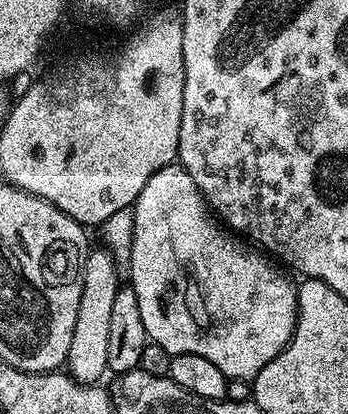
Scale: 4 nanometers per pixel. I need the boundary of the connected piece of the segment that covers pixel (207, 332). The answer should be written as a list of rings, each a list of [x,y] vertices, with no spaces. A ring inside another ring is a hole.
[[[182,165],[163,167],[157,173],[153,173],[153,177],[149,177],[149,181],[145,181],[145,189],[141,189],[141,193],[136,197],[133,210],[135,228],[133,229],[133,245],[129,260],[129,266],[131,266],[129,286],[135,291],[137,309],[141,309],[141,321],[145,325],[148,340],[154,346],[156,343],[161,350],[167,351],[168,356],[196,355],[205,357],[205,361],[217,365],[219,374],[224,380],[247,379],[247,381],[254,381],[257,373],[261,369],[265,369],[265,365],[269,365],[269,361],[273,361],[273,357],[277,357],[287,348],[287,342],[290,341],[291,335],[295,331],[295,320],[299,309],[299,292],[296,284],[294,282],[291,284],[278,271],[280,268],[262,250],[256,249],[250,242],[244,241],[240,236],[232,233],[216,218],[211,208],[207,206],[203,192],[199,190],[193,177],[189,177],[189,173]]]

